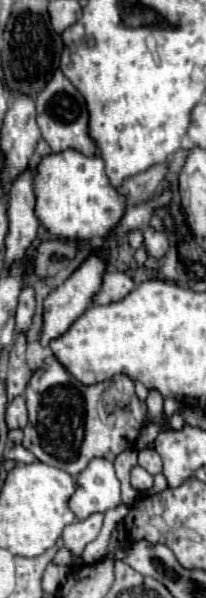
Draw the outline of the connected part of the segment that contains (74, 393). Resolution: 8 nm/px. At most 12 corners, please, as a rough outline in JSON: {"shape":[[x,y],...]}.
{"shape":[[54,356],[24,392],[22,442],[78,476],[132,448],[142,424],[106,426],[108,382],[84,386]]}

